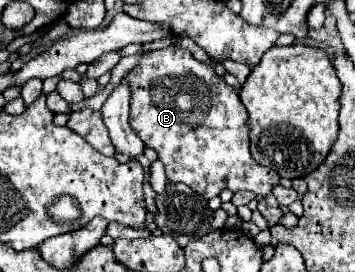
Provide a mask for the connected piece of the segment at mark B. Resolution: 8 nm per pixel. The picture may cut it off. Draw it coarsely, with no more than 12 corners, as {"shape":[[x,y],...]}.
{"shape":[[189,50],[125,74],[171,182],[267,196],[235,88]]}

